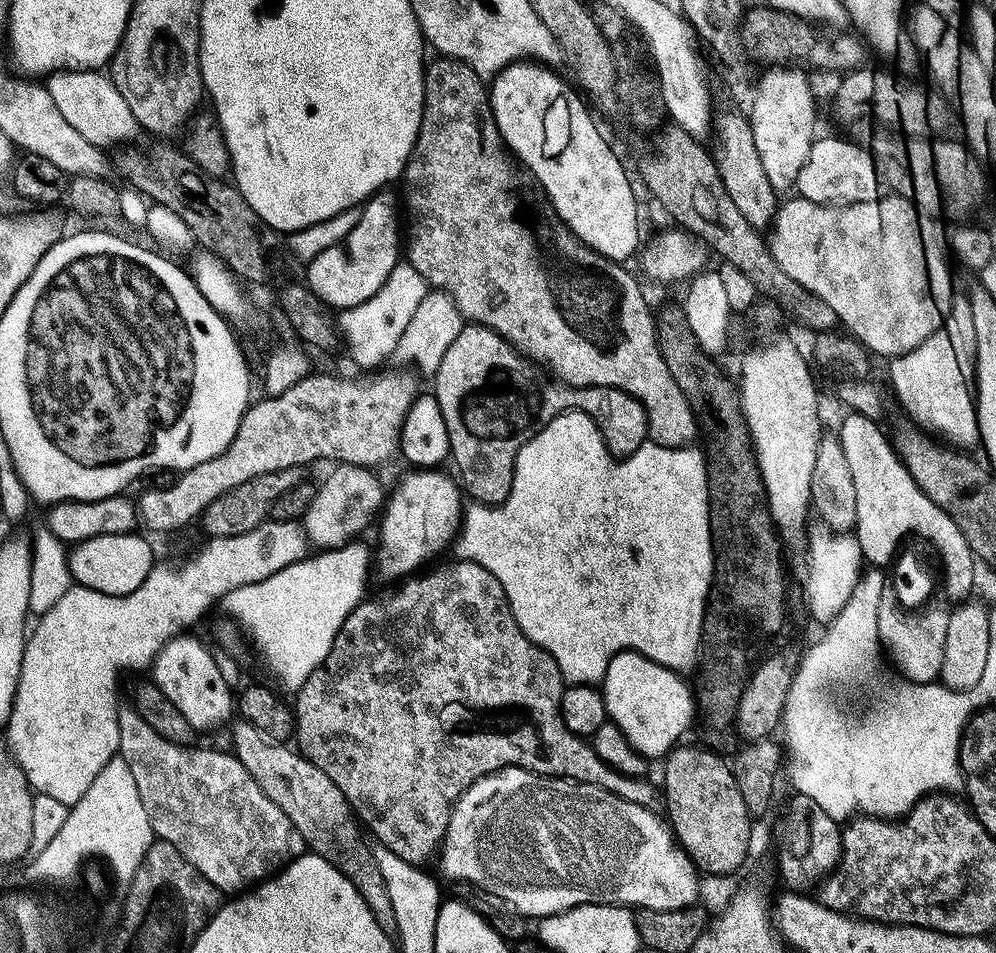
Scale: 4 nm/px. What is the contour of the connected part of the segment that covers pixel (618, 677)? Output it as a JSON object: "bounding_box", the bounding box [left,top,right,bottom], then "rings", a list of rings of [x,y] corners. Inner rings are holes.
{"bounding_box":[602,652,697,761],"rings":[[[639,652],[615,657],[604,675],[602,691],[609,721],[616,724],[618,730],[626,734],[626,742],[630,742],[638,754],[647,756],[649,761],[667,757],[677,747],[679,740],[676,739],[691,726],[692,715],[697,715],[693,689],[684,679],[681,673],[663,668]]]}

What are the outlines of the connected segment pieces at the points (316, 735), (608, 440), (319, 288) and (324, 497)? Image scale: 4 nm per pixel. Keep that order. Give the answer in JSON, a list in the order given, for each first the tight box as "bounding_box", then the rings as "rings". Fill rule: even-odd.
[{"bounding_box":[294,559,658,866],"rings":[[[453,559],[453,564],[444,564],[425,576],[413,574],[403,582],[397,583],[389,592],[381,596],[369,595],[361,600],[351,614],[342,622],[333,648],[326,654],[325,660],[310,674],[299,691],[295,693],[294,703],[294,744],[299,753],[318,766],[318,769],[338,786],[345,800],[355,813],[356,819],[367,831],[377,836],[379,843],[388,848],[398,858],[417,866],[427,865],[427,860],[437,855],[438,849],[448,832],[450,814],[460,795],[474,782],[491,772],[499,772],[502,768],[525,768],[538,776],[550,776],[574,780],[578,784],[593,784],[614,793],[626,802],[634,802],[643,808],[652,808],[658,800],[658,792],[652,789],[651,779],[639,776],[627,776],[602,762],[585,737],[575,736],[566,730],[566,722],[562,722],[560,699],[566,687],[564,675],[560,673],[558,662],[546,650],[542,650],[518,626],[512,613],[510,602],[494,574],[473,560]]]},{"bounding_box":[536,382,648,458],"rings":[[[551,382],[536,396],[537,425],[543,426],[562,412],[575,409],[592,419],[595,431],[604,439],[607,455],[613,458],[633,456],[648,440],[648,412],[626,390],[610,386],[590,386],[589,388],[569,388],[559,382]]]},{"bounding_box":[306,194,402,310],"rings":[[[377,194],[363,205],[357,215],[356,225],[344,240],[307,261],[306,287],[333,310],[353,308],[374,298],[401,259],[402,224],[396,221],[398,208],[392,205],[390,197],[384,195]]]},{"bounding_box":[302,464,386,549],"rings":[[[341,464],[338,470],[332,472],[324,480],[324,485],[318,488],[318,495],[315,495],[312,505],[302,520],[302,527],[311,543],[318,545],[321,549],[336,549],[347,544],[349,541],[355,541],[360,531],[373,520],[381,511],[382,505],[386,500],[386,488],[380,485],[380,480],[376,477],[377,473],[371,468],[355,468],[352,464]]]}]

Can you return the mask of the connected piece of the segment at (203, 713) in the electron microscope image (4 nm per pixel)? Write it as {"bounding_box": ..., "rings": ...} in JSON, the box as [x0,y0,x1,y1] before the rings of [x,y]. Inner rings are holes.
{"bounding_box":[150,634,234,731],"rings":[[[190,634],[168,641],[154,659],[150,670],[153,683],[191,724],[193,731],[210,730],[227,723],[234,712],[234,692],[223,679],[213,651]],[[232,712],[232,713],[231,713]]]}

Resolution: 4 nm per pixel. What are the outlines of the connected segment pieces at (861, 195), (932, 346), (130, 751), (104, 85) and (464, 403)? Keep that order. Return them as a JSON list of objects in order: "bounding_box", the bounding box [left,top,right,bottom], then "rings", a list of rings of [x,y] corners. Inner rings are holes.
[{"bounding_box":[795,136,882,204],"rings":[[[836,136],[820,139],[813,139],[810,154],[796,179],[795,191],[815,204],[853,204],[879,200],[882,177],[871,151],[867,147],[859,148],[848,140],[839,140]]]},{"bounding_box":[892,294,980,450],"rings":[[[956,294],[944,325],[905,356],[897,356],[892,364],[892,388],[903,410],[921,429],[945,436],[949,445],[972,450],[980,444],[980,427],[976,417],[974,377],[976,374],[976,339],[974,318],[967,295]]]},{"bounding_box":[118,707,306,894],"rings":[[[121,707],[118,716],[118,733],[121,739],[119,756],[126,762],[126,766],[130,766],[130,774],[134,774],[134,786],[138,786],[139,797],[142,798],[142,804],[145,807],[146,818],[152,827],[153,833],[159,839],[170,842],[174,846],[174,850],[178,850],[178,854],[184,859],[185,864],[194,866],[194,870],[198,870],[198,874],[202,874],[207,880],[219,890],[221,894],[240,894],[245,890],[251,889],[253,886],[265,881],[269,876],[277,873],[286,865],[298,859],[299,856],[305,855],[306,847],[302,834],[294,828],[294,823],[290,822],[290,818],[286,816],[270,802],[266,795],[262,794],[262,790],[258,788],[258,784],[254,782],[254,778],[247,773],[245,766],[242,766],[234,755],[224,752],[211,752],[208,748],[200,748],[191,756],[187,747],[170,742],[166,738],[162,738],[162,734],[158,734],[158,730],[154,730],[150,726],[150,722],[143,720],[136,713],[135,707]]]},{"bounding_box":[46,70,141,149],"rings":[[[100,70],[54,72],[47,77],[46,87],[50,98],[54,98],[58,114],[62,114],[87,142],[97,148],[107,149],[108,144],[124,146],[135,141],[132,139],[136,135],[141,135],[140,123],[134,118],[134,114],[130,114],[130,106],[126,106],[126,98],[118,94],[111,75]]]},{"bounding_box":[434,323,538,506],"rings":[[[465,323],[458,338],[450,342],[442,366],[434,373],[436,389],[434,395],[446,418],[446,434],[450,438],[450,460],[456,463],[460,471],[459,483],[463,491],[472,495],[477,504],[495,506],[501,504],[510,494],[514,482],[516,459],[522,446],[534,435],[532,428],[532,379],[538,373],[537,365],[528,357],[516,351],[510,342],[506,342],[494,330],[481,324]]]}]

